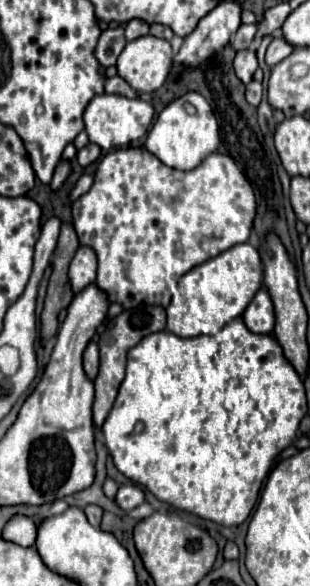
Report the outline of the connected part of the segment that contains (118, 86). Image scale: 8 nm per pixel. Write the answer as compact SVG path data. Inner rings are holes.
M112 77L112 79L106 79L104 81L104 89L106 93L116 93L116 95L122 95L122 97L128 97L128 99L136 99L138 93L122 79L122 77Z

